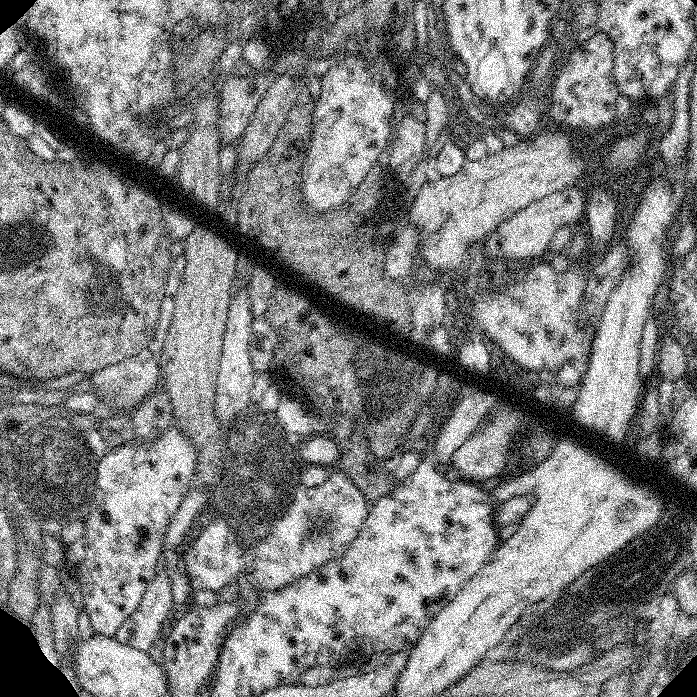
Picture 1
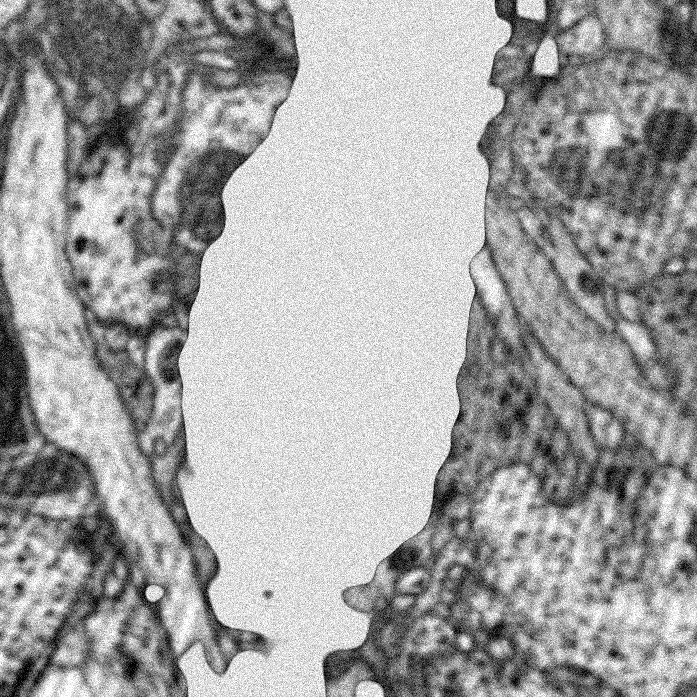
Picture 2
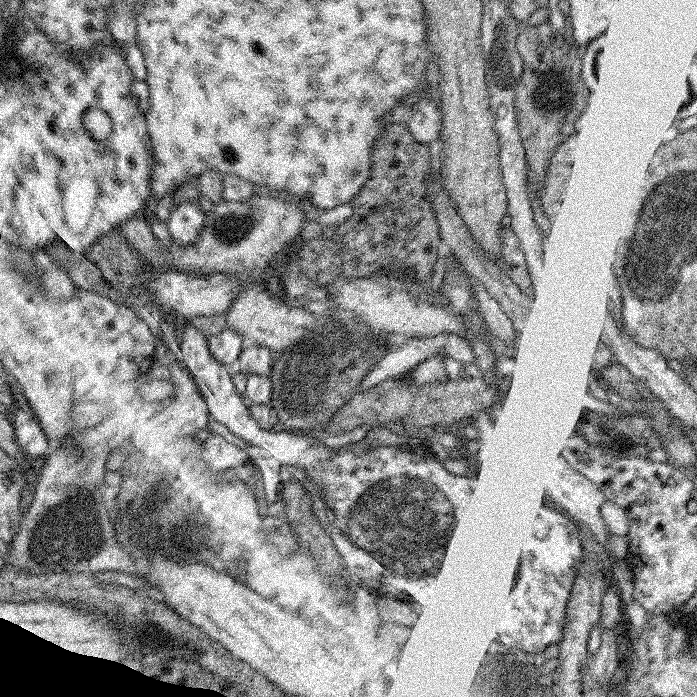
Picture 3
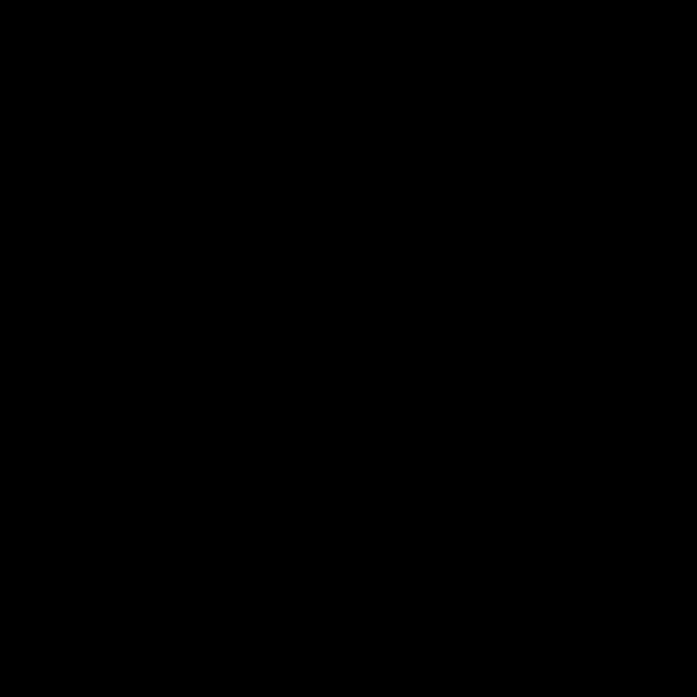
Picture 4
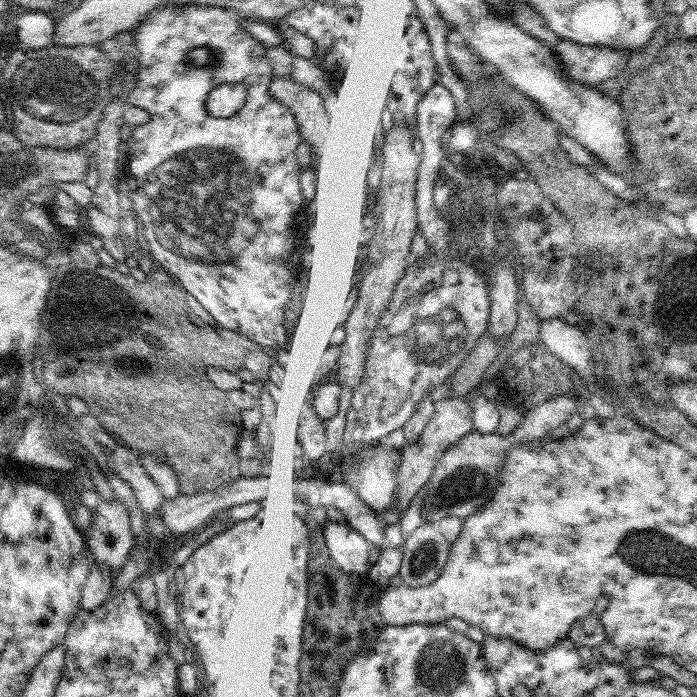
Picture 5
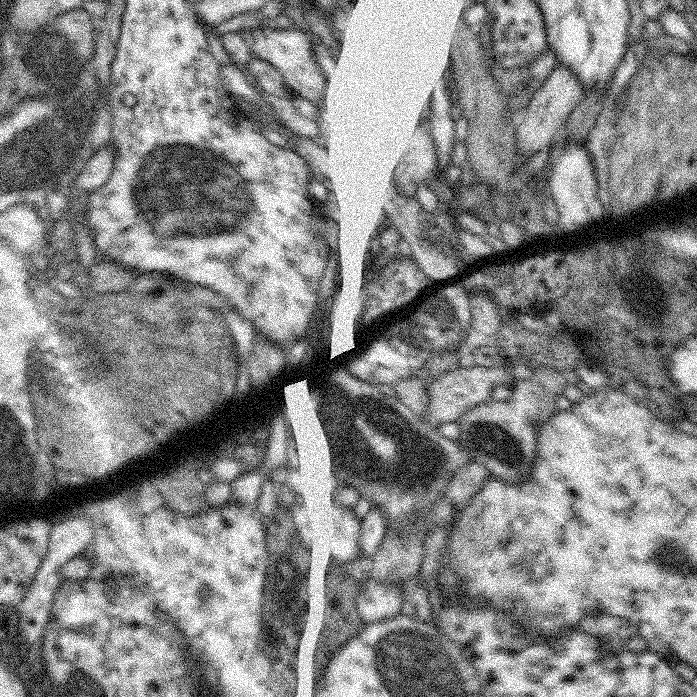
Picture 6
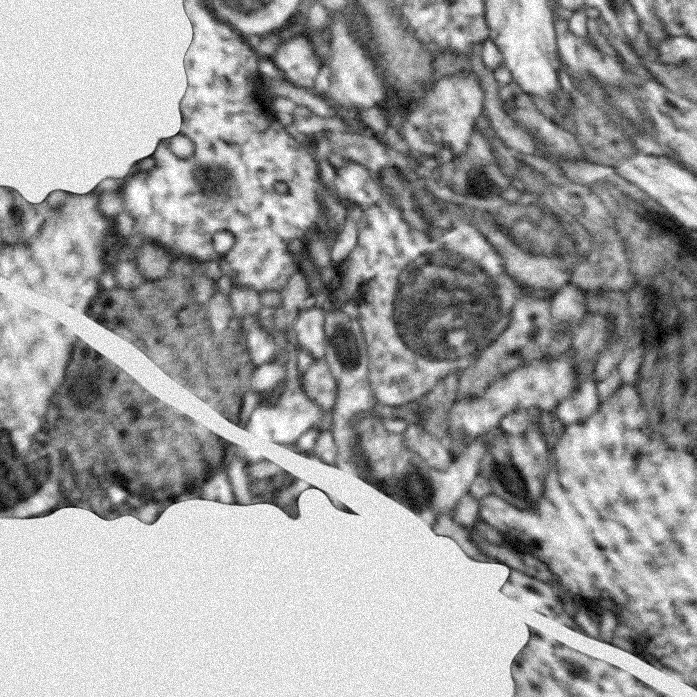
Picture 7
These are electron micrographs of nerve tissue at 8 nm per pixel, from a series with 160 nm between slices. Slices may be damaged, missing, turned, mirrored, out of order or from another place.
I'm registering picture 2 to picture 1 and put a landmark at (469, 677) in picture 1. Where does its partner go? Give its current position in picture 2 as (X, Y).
(2, 203)

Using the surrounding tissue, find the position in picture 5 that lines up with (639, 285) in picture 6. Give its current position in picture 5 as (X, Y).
(683, 284)

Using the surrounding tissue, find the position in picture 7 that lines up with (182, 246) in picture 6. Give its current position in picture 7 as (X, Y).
(206, 238)

